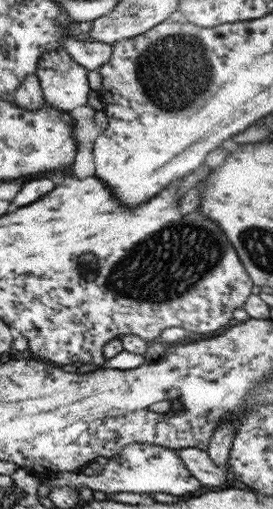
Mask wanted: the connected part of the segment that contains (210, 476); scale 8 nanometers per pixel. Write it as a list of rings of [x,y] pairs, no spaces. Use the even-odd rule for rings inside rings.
[[[195,447],[179,448],[177,453],[191,475],[200,480],[205,489],[216,489],[226,485],[228,468],[215,465],[206,450]]]

